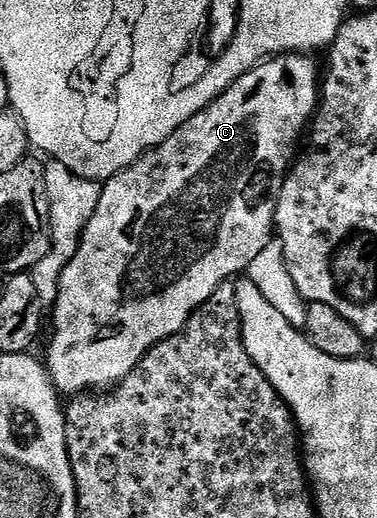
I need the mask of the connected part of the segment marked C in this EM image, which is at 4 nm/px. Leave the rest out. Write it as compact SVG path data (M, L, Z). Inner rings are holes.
M290 54L275 56L264 60L262 64L256 64L250 72L239 77L222 96L211 101L203 110L199 110L199 114L183 122L183 126L179 126L179 130L175 130L175 134L168 136L158 148L152 148L150 152L139 157L130 168L124 168L117 176L104 181L99 206L95 206L95 214L91 214L91 222L87 222L75 258L71 258L71 262L67 262L61 271L57 300L51 305L53 337L49 340L49 349L46 350L45 356L43 355L43 363L58 393L85 394L90 390L109 390L120 384L156 344L183 330L189 315L199 306L203 306L203 302L207 302L207 298L215 294L220 284L240 277L249 269L251 262L274 239L277 199L281 193L281 184L291 167L291 157L298 151L297 139L306 135L317 110L319 68L317 72L317 64L313 60L316 59L309 54Z

